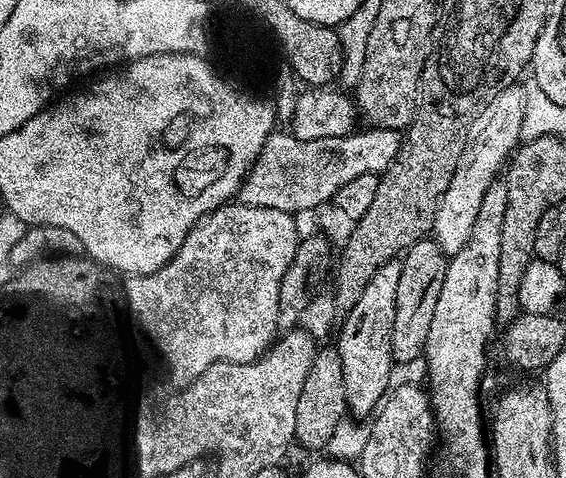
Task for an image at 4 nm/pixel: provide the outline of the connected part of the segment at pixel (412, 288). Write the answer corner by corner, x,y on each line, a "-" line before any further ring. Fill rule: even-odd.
433,238
421,239
401,256
402,272
396,284
396,315
392,321
392,354
395,364
421,360
426,350
428,329
432,329
432,312
436,310
436,297
444,285
448,256
439,249

